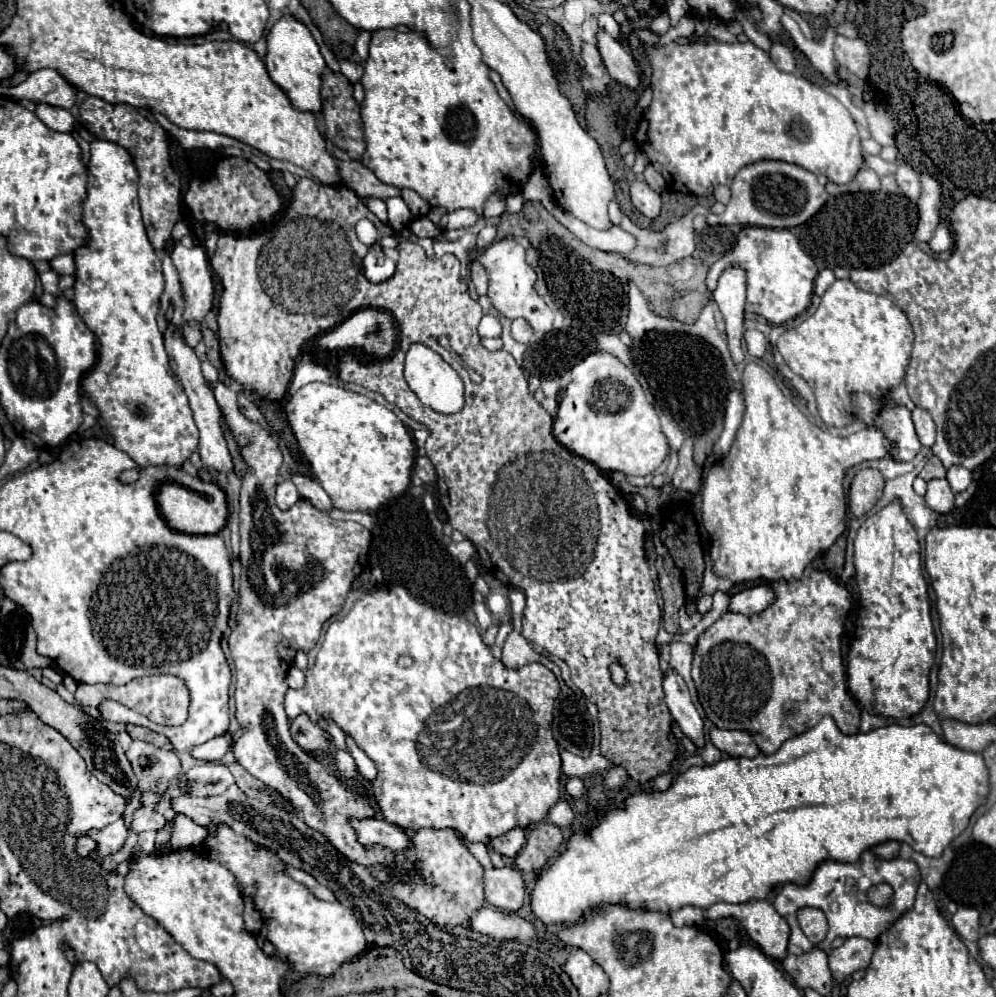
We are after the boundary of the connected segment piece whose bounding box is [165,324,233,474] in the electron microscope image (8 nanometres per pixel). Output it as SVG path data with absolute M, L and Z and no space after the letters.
M171 324L167 328L167 332L165 332L165 350L167 350L167 356L169 356L171 370L175 372L175 376L183 384L183 390L185 390L185 394L189 398L189 406L193 410L195 424L199 428L199 454L201 454L201 462L207 468L213 468L217 472L225 472L225 474L233 472L233 462L231 462L231 456L229 456L229 450L227 450L227 440L223 436L223 428L221 428L221 408L217 406L217 400L215 400L211 388L207 386L203 374L201 374L199 358L189 348L189 344L183 340L181 332L175 330Z

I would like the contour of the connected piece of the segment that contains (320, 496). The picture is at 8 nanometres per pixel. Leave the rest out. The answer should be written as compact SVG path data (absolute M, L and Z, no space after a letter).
M293 474L293 484L297 486L299 496L309 500L315 508L319 508L323 512L333 510L333 502L331 502L329 494L319 486L317 480L313 480L309 476L303 476L303 474Z

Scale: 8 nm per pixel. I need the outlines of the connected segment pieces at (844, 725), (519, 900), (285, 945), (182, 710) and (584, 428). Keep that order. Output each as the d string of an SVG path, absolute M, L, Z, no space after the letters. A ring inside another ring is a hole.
M811 566L805 568L799 580L777 580L769 586L775 594L775 602L767 610L753 616L725 612L697 640L693 656L693 680L707 718L717 728L749 732L757 744L781 746L791 736L813 728L825 714L833 716L837 728L843 734L859 732L859 706L847 690L845 666L841 658L843 626L851 610L849 590L835 582L829 574ZM795 700L799 708L787 710L785 702Z
M513 866L485 870L485 900L503 910L517 912L525 900L525 884Z
M217 824L217 828L209 830L201 846L201 854L207 860L215 860L235 874L239 892L253 900L267 924L267 940L277 948L279 958L283 958L293 970L301 974L333 976L341 964L365 950L367 942L363 928L353 912L341 904L315 898L307 886L295 882L283 872L285 864L269 848L253 844L247 836L237 834L227 824Z
M145 676L135 678L125 686L113 686L113 684L83 684L80 683L74 694L75 700L82 706L97 708L103 700L111 698L128 708L137 710L139 714L146 716L163 726L179 726L187 720L187 708L189 708L189 690L177 676Z
M593 352L583 362L573 366L571 375L573 375L571 384L567 386L567 390L561 398L559 412L555 416L555 426L553 426L555 438L567 450L593 462L603 472L623 472L623 474L627 474L629 484L633 484L637 488L647 486L651 480L651 476L647 476L647 474L655 472L663 464L663 460L667 458L671 448L669 448L665 434L661 432L661 424L659 424L659 416L657 416L655 408L647 400L639 380L631 372L631 368L627 368L623 362L619 362L609 352Z

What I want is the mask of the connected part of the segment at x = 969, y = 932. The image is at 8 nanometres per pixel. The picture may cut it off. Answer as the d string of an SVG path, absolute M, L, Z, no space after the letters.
M959 908L953 914L953 928L955 932L963 938L963 940L971 940L977 942L977 934L979 934L979 912L975 908Z

